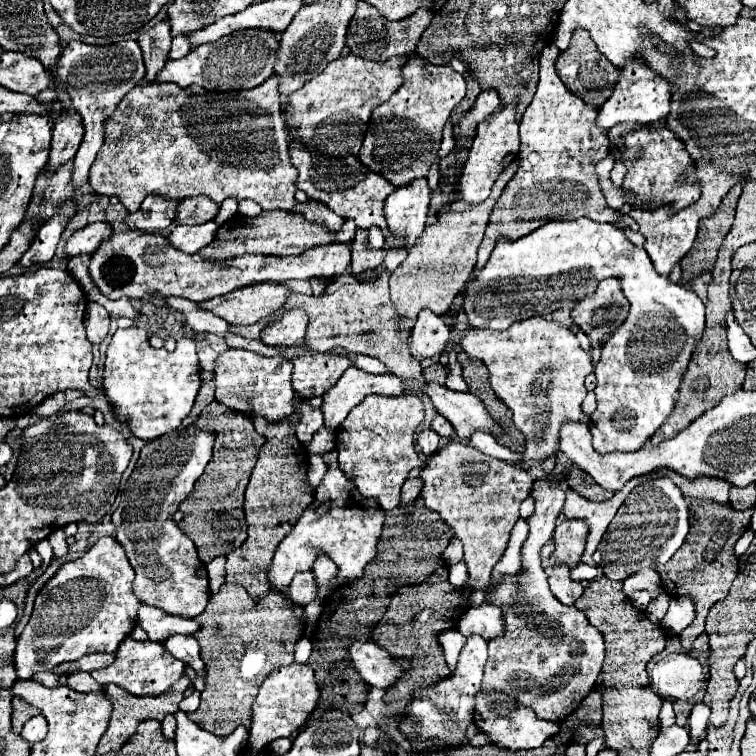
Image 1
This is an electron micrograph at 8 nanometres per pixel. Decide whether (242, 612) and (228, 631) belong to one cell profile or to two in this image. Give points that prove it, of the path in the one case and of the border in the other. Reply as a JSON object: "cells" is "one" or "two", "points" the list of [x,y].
{"cells":"one","points":[[235,620]]}

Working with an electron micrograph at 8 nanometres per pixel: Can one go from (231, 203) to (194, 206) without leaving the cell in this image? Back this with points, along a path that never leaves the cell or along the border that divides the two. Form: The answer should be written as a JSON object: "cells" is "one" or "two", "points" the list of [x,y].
{"cells":"two","points":[[214,221],[214,219],[218,216],[221,204]]}

